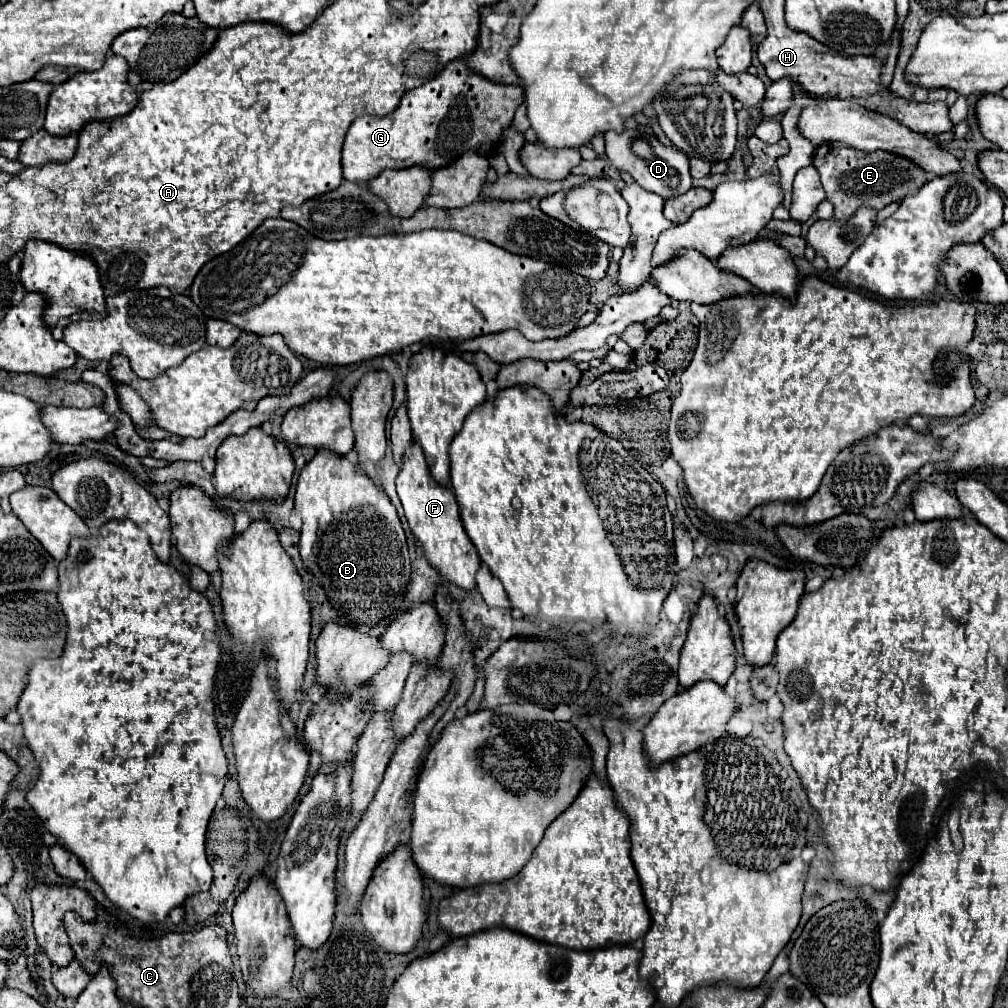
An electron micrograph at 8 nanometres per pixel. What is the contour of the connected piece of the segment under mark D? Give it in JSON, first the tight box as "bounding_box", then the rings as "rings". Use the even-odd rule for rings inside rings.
{"bounding_box":[605,126,691,198],"rings":[[[639,126],[639,130],[625,130],[625,132],[615,132],[609,130],[605,132],[605,148],[607,148],[607,158],[613,162],[613,166],[627,170],[635,182],[641,182],[641,186],[645,186],[647,190],[667,198],[675,198],[685,194],[691,188],[691,176],[689,176],[689,158],[679,152],[673,146],[663,146],[653,134],[643,132],[643,126]],[[635,138],[647,138],[647,150],[635,152],[633,142]]]}

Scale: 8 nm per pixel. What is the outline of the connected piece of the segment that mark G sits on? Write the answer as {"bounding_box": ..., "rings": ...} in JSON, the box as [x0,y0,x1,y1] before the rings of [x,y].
{"bounding_box":[341,58,525,182],"rings":[[[457,58],[449,62],[435,78],[431,78],[423,86],[407,90],[395,112],[387,116],[355,118],[343,142],[343,152],[341,152],[343,178],[349,182],[369,182],[377,178],[385,168],[409,168],[415,164],[423,164],[431,170],[437,170],[437,168],[449,166],[471,148],[479,148],[483,154],[491,154],[499,146],[503,128],[513,122],[513,114],[523,100],[525,100],[525,94],[521,86],[491,82],[481,74],[471,72],[465,66],[463,58]]]}

